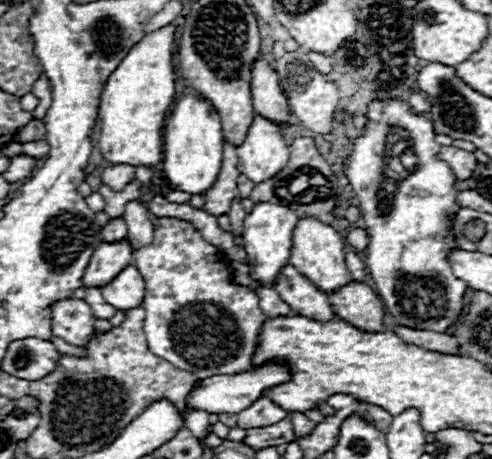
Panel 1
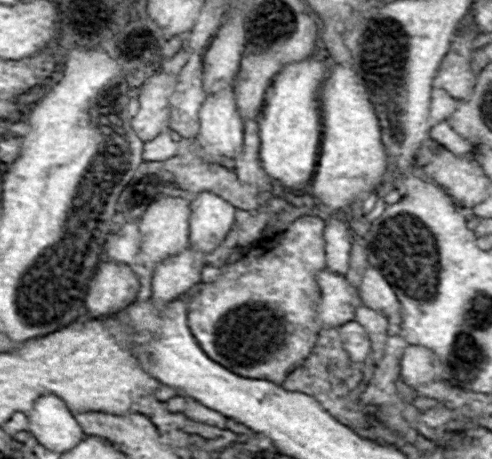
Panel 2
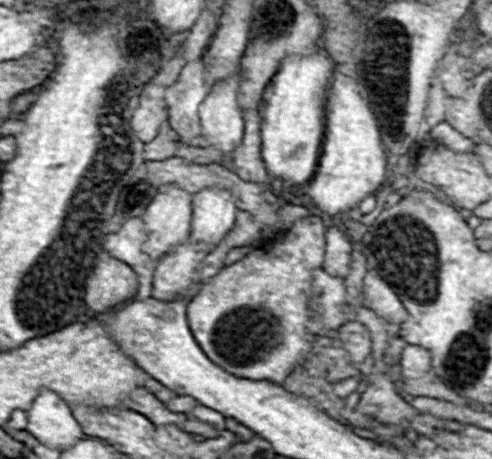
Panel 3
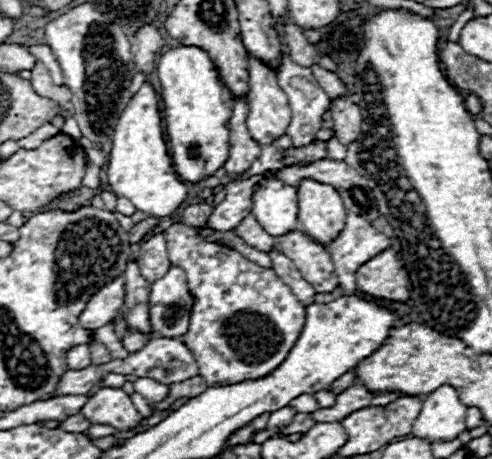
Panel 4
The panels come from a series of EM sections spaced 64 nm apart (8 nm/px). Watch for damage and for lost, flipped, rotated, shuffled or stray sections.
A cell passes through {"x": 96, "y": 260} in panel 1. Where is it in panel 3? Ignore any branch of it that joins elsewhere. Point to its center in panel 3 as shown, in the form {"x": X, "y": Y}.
{"x": 378, "y": 296}

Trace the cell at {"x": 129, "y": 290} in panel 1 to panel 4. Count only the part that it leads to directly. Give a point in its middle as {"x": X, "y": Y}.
{"x": 169, "y": 302}

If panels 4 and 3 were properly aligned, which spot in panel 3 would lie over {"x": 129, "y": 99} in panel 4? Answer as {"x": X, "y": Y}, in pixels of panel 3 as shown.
{"x": 362, "y": 99}

